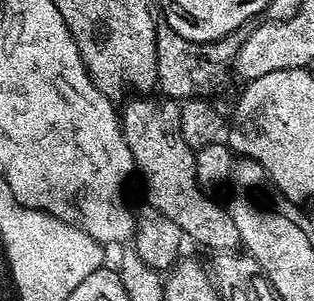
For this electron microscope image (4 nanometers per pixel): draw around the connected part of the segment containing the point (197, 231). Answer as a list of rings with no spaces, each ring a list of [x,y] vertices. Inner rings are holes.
[[[132,96],[128,100],[124,110],[122,106],[124,139],[136,161],[139,177],[140,174],[144,177],[147,201],[162,216],[178,224],[185,239],[193,238],[204,246],[213,246],[216,252],[235,251],[240,246],[238,228],[234,228],[227,209],[221,203],[219,206],[200,185],[196,151],[186,144],[186,136],[182,136],[180,102],[163,96]]]

